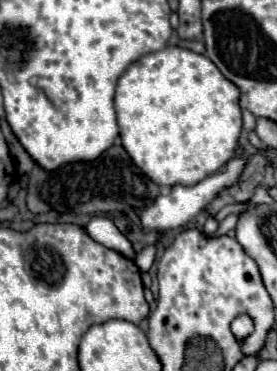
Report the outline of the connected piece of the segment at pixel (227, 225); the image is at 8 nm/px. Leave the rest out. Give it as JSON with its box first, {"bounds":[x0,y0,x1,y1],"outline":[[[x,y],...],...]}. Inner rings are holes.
{"bounds":[213,210,243,236],"outline":[[[243,210],[241,212],[235,212],[235,214],[229,214],[225,220],[221,220],[221,224],[219,224],[219,232],[217,234],[213,234],[213,236],[221,236],[221,234],[229,234],[233,228],[235,228],[235,224],[239,222],[239,216],[243,214]]]}

